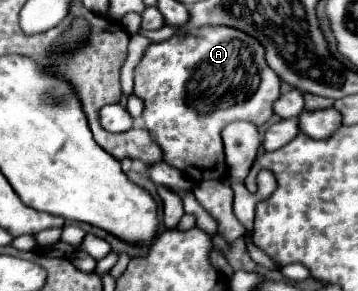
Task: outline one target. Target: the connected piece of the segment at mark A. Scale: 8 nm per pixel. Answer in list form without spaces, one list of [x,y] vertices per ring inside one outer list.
[[[206,25],[206,27],[184,27],[182,31],[176,31],[170,39],[162,41],[162,43],[150,43],[150,47],[146,49],[144,57],[140,59],[136,71],[134,71],[134,93],[144,101],[144,111],[142,111],[142,119],[144,119],[144,127],[150,131],[150,137],[158,143],[158,147],[162,149],[162,155],[164,155],[164,161],[182,171],[183,174],[188,175],[194,183],[199,183],[206,180],[218,180],[224,179],[228,175],[228,169],[226,167],[226,157],[224,157],[224,143],[222,143],[222,129],[232,123],[232,121],[248,121],[248,123],[254,123],[256,127],[264,125],[270,117],[272,117],[272,103],[278,99],[280,95],[280,77],[268,67],[266,63],[266,57],[264,57],[264,45],[240,31],[240,29],[234,29],[234,27],[226,27],[226,25]]]

